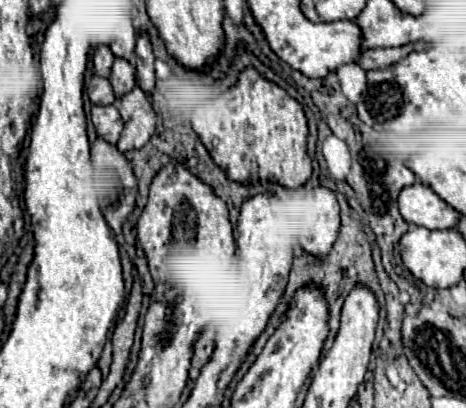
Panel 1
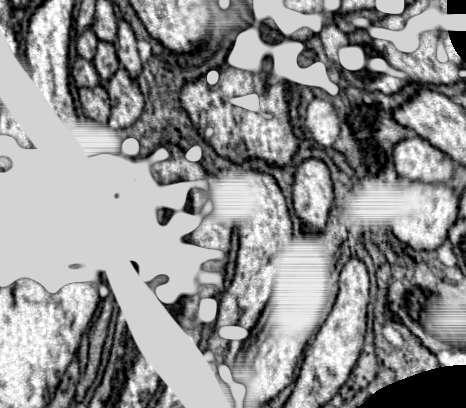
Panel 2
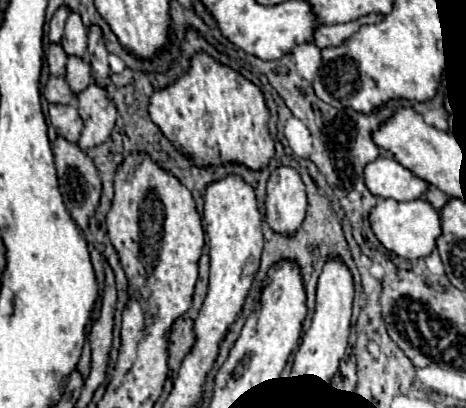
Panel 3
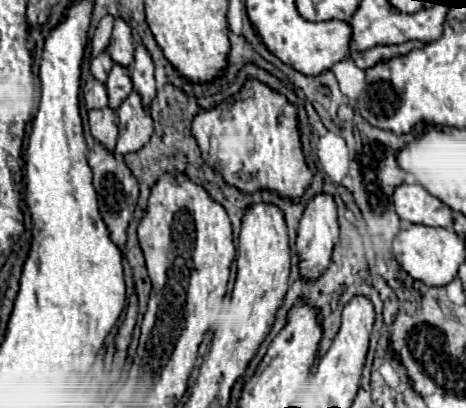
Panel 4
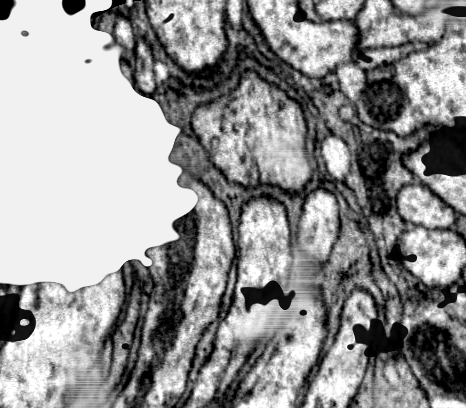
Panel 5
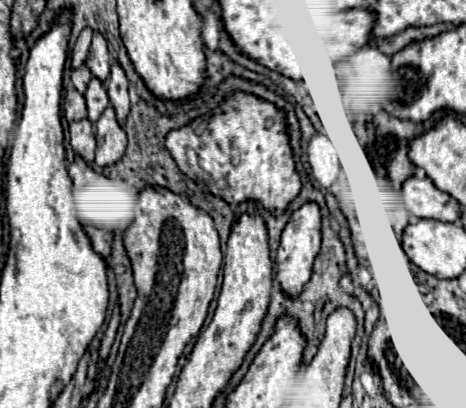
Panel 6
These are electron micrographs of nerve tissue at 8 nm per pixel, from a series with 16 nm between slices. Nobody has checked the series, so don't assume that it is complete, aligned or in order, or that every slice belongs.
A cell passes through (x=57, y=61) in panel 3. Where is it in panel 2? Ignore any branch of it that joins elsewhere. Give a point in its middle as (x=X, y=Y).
(x=87, y=43)

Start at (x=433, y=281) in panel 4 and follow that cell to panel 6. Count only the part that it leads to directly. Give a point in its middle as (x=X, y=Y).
(x=440, y=250)

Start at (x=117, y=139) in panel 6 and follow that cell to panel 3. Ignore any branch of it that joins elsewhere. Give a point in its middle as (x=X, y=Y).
(x=99, y=113)

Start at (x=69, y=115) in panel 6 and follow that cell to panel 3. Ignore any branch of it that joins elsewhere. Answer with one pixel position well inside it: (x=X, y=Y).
(x=58, y=91)

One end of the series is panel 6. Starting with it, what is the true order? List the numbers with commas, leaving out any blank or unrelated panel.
6, 4, 2, 5, 1, 3

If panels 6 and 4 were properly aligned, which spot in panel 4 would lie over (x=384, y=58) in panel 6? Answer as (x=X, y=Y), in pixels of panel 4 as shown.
(x=359, y=71)

